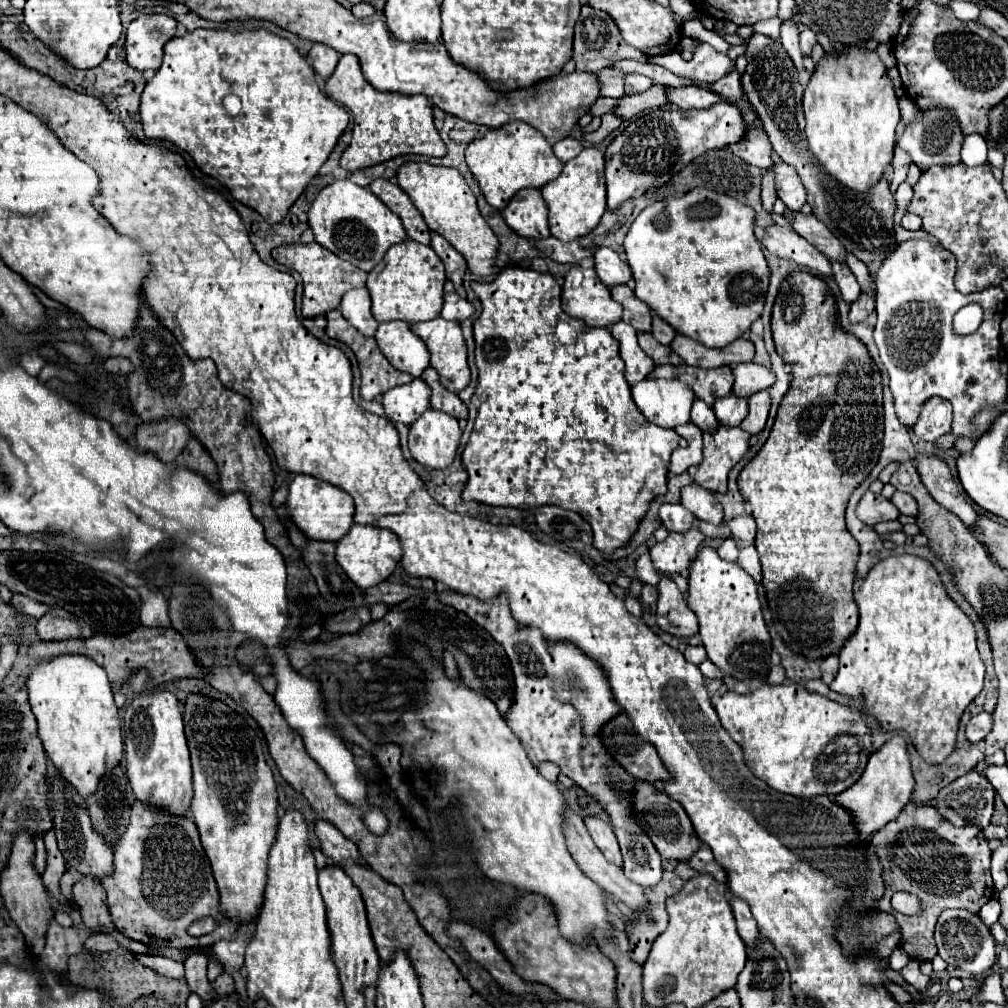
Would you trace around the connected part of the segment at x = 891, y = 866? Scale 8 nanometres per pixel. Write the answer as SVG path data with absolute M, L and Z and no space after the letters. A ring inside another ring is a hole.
M908 802L896 820L888 822L870 838L868 848L872 848L872 854L880 858L886 888L884 896L876 902L876 910L888 912L896 918L902 934L900 948L904 948L912 960L926 962L936 956L934 926L942 910L968 908L978 912L994 896L994 884L990 876L992 852L982 830L976 826L956 828L944 820L932 804ZM900 890L918 896L922 906L918 916L900 914L890 906L892 894Z

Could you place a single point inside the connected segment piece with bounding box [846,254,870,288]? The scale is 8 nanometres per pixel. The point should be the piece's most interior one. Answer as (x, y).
(858, 269)

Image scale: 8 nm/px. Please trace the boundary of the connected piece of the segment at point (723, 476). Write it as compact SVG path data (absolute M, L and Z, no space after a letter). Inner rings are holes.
M720 426L714 434L704 434L704 460L692 468L692 480L710 492L726 494L728 472L748 450L750 434L738 426Z

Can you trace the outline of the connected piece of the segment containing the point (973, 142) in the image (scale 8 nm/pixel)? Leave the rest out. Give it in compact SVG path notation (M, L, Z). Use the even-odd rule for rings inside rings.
M970 134L962 144L962 162L966 166L986 164L986 140L980 134Z

